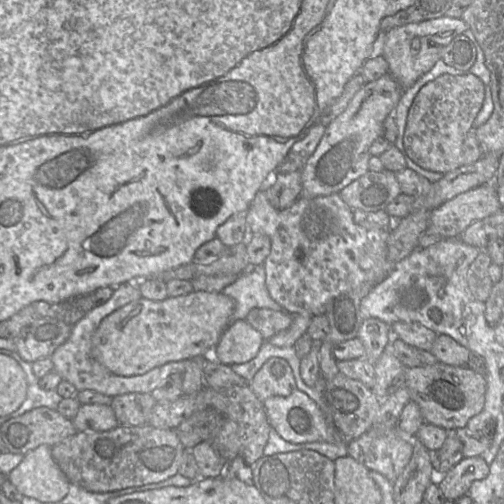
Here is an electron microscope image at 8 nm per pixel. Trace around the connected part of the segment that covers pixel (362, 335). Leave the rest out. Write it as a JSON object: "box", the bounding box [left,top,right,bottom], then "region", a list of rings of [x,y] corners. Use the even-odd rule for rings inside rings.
{"box":[357,318,393,363],"region":[[[369,318],[361,324],[357,338],[361,340],[365,348],[365,358],[376,363],[381,357],[385,347],[391,342],[393,334],[391,326],[385,322]]]}

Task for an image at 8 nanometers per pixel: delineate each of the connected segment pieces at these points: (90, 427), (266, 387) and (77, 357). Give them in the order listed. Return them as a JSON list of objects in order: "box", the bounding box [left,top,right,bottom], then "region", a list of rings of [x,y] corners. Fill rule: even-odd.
[{"box":[71,404,119,432],"region":[[[81,404],[71,421],[78,432],[104,432],[119,425],[113,409],[100,404]]]},{"box":[247,357,297,403],"region":[[[277,357],[267,360],[247,385],[262,403],[273,396],[287,397],[297,390],[290,365]]]},{"box":[50,282,189,398],"region":[[[124,282],[112,288],[114,291],[110,299],[100,306],[95,306],[81,320],[75,323],[72,326],[69,338],[50,356],[54,365],[53,370],[55,370],[62,379],[70,382],[77,391],[93,390],[111,396],[112,398],[128,393],[151,393],[171,374],[176,372],[184,373],[185,368],[188,366],[189,359],[169,362],[153,368],[142,375],[135,376],[116,375],[95,360],[92,356],[92,337],[101,321],[113,311],[142,297],[138,282]]]}]

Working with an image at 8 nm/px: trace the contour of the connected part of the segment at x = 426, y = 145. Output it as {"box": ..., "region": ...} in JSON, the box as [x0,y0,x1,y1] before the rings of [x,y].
{"box":[405,74,486,174],"region":[[[443,74],[417,94],[408,114],[405,149],[414,163],[443,174],[461,166],[462,146],[485,99],[486,85],[474,74]]]}

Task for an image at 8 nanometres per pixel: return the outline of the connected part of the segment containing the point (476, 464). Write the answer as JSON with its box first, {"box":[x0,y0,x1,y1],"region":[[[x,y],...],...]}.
{"box":[437,456,490,500],"region":[[[482,456],[464,457],[446,474],[438,476],[437,484],[447,500],[455,500],[468,491],[474,481],[485,479],[490,472],[490,465]]]}

